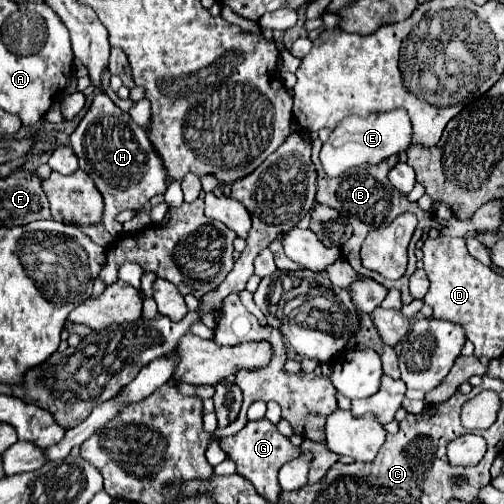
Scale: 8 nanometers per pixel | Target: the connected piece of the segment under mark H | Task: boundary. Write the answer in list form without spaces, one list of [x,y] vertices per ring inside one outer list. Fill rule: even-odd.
[[[98,93],[82,117],[74,133],[70,135],[72,149],[80,161],[80,169],[86,171],[104,199],[102,222],[113,236],[122,235],[122,224],[114,224],[120,211],[140,211],[154,195],[162,195],[168,187],[168,177],[162,159],[156,155],[148,135],[136,123],[128,123],[130,115],[122,113],[106,93]]]

